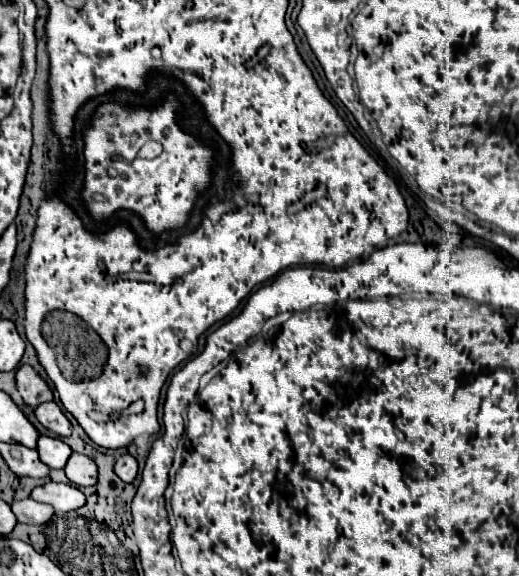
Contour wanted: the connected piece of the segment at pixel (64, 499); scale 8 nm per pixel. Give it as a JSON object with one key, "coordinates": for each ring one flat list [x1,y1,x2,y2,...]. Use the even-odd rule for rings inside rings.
{"coordinates":[[47,482,43,486,33,488,31,498,35,502,53,506,55,512,71,512,71,510,77,510,85,504,85,496,79,492,77,486,57,484,57,482]]}

